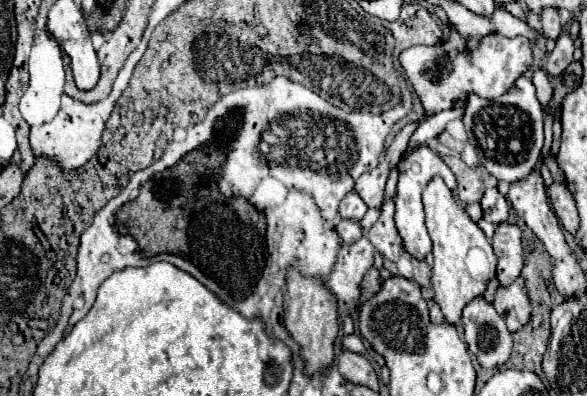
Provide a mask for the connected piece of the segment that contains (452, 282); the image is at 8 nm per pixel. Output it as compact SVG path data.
M434 176L424 194L424 210L426 210L426 228L432 238L432 288L434 300L442 308L446 322L460 324L462 308L476 296L482 296L488 280L496 276L496 256L492 246L484 234L484 230L468 216L466 208L460 206L456 194L444 184L440 176Z

